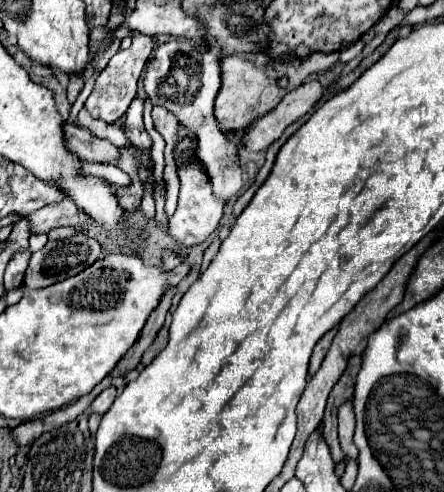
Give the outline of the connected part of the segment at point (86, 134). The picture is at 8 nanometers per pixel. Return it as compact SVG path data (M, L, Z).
M74 123L64 125L64 141L70 153L78 155L86 161L98 161L98 163L114 163L116 161L116 147L106 141L92 137L88 129L78 127Z

